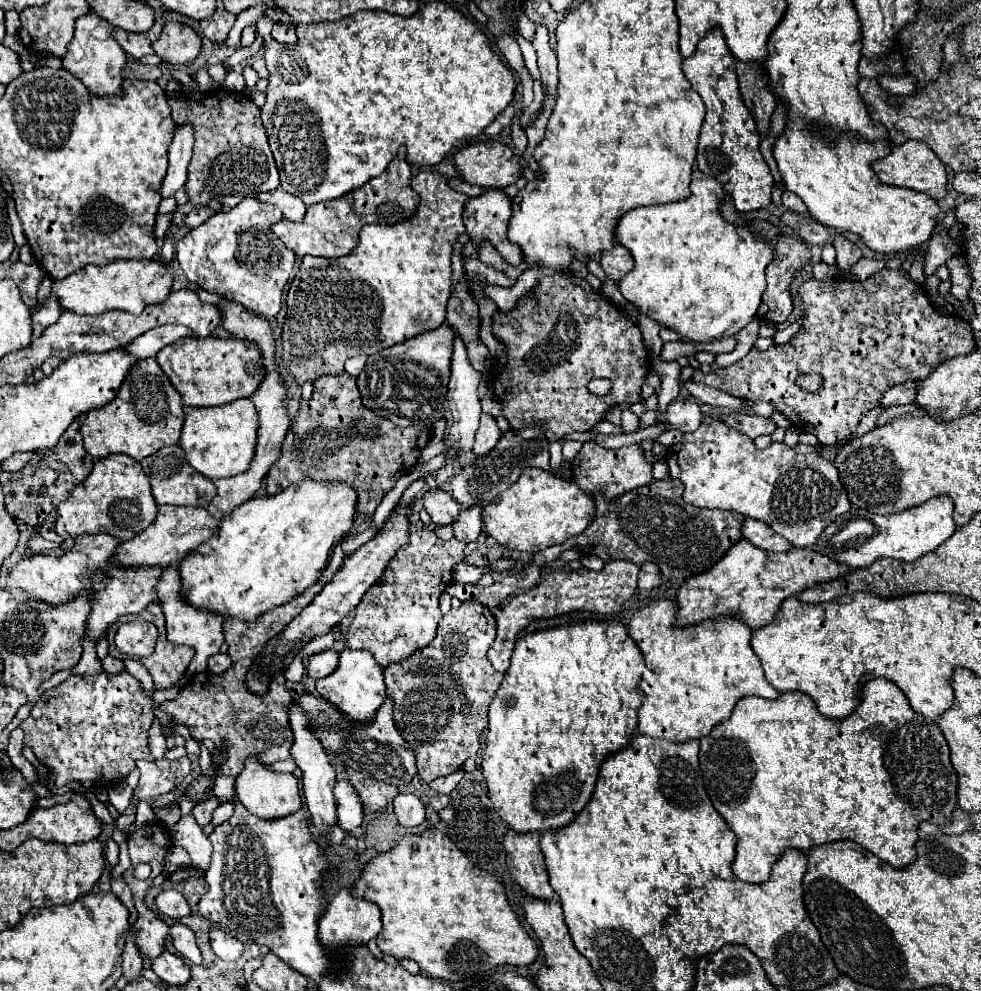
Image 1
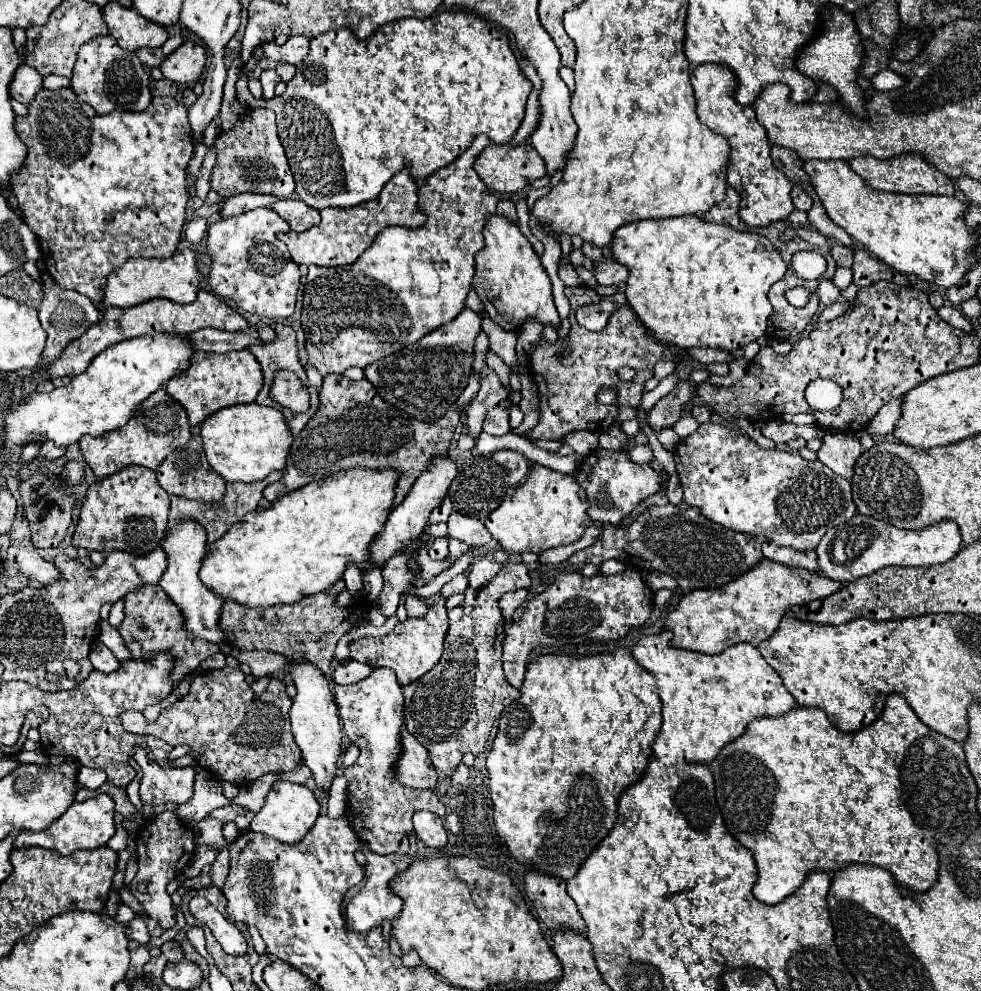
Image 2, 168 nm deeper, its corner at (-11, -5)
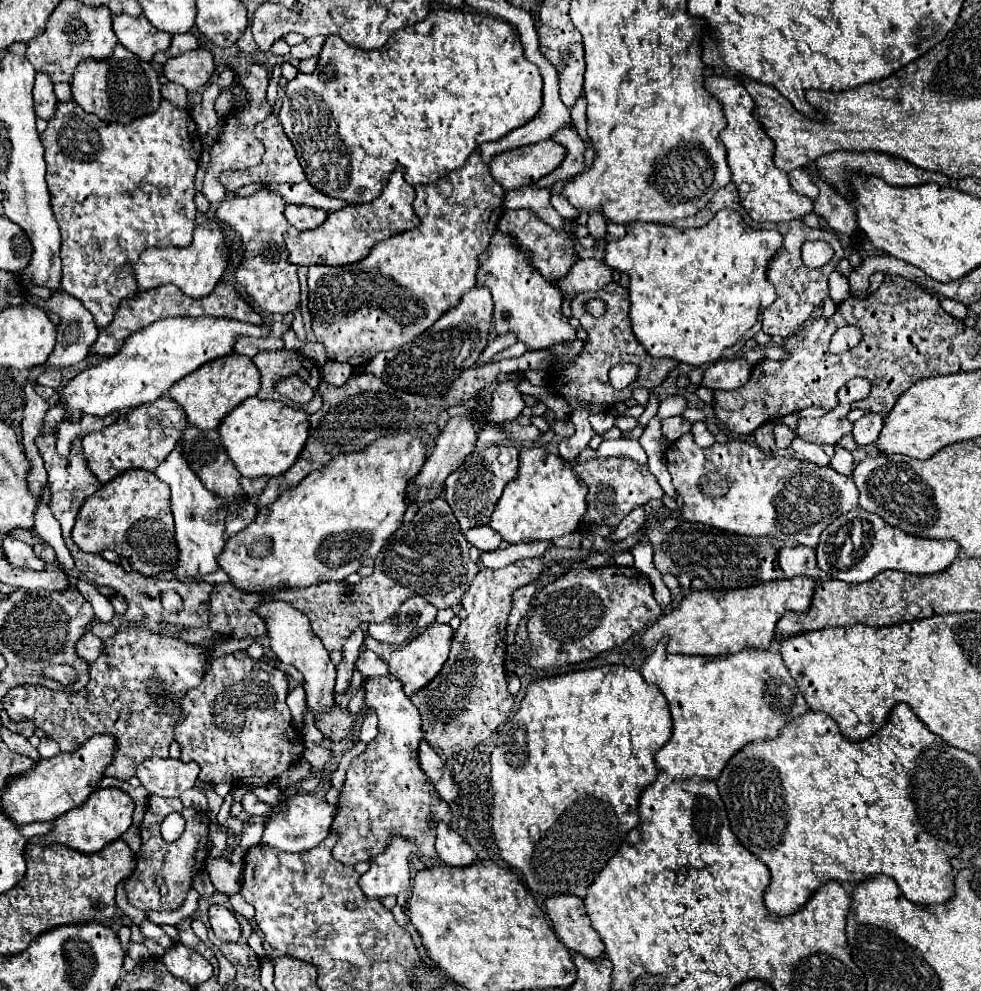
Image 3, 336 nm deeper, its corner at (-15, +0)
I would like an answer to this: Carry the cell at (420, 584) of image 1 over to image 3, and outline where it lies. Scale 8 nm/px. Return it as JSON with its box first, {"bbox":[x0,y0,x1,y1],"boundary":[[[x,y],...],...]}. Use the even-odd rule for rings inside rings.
{"bbox":[364,623,452,697],"boundary":[[[432,623],[430,627],[424,629],[422,635],[410,639],[406,645],[396,647],[396,645],[386,645],[380,641],[374,641],[372,637],[364,639],[366,647],[372,649],[380,659],[384,659],[390,665],[390,673],[396,675],[396,679],[400,679],[404,693],[408,697],[412,697],[414,693],[418,693],[420,689],[424,689],[442,669],[442,665],[448,661],[448,653],[450,653],[450,643],[452,643],[452,629],[450,625],[440,625],[440,623]]]}

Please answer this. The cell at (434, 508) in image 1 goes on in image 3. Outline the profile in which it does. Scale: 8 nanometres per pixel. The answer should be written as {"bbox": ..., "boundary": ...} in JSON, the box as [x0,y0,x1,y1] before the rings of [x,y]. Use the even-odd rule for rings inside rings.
{"bbox":[466,525,502,551],"boundary":[[[478,525],[476,529],[470,529],[470,531],[466,533],[466,541],[468,541],[470,545],[474,545],[476,549],[480,549],[480,551],[494,551],[494,549],[500,547],[502,537],[500,537],[492,527],[488,527],[488,525]]]}

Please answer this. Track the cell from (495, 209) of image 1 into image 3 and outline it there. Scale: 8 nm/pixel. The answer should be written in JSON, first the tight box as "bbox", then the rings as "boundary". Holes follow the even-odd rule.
{"bbox":[476,231,576,351],"boundary":[[[496,231],[490,239],[488,249],[478,257],[478,281],[476,285],[484,285],[492,291],[494,297],[494,327],[498,333],[514,331],[518,339],[532,351],[552,349],[556,343],[568,343],[576,339],[576,329],[562,315],[560,293],[556,293],[554,285],[548,285],[536,269],[528,265],[528,255],[520,253],[520,249],[512,249],[512,241],[504,239],[500,231]]]}

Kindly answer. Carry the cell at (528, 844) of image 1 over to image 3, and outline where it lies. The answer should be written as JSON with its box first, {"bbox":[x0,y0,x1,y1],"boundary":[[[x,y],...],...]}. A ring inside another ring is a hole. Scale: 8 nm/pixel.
{"bbox":[546,895,604,961],"boundary":[[[574,895],[548,897],[546,911],[552,919],[556,935],[570,951],[580,953],[590,961],[604,957],[604,943],[592,929],[582,899]]]}

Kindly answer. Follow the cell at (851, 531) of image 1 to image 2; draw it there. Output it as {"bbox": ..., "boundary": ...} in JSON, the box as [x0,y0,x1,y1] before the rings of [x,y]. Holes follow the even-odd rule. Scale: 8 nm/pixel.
{"bbox":[816,514,962,584],"boundary":[[[856,514],[852,520],[844,522],[844,526],[836,526],[836,530],[828,530],[828,534],[824,534],[824,538],[818,544],[816,554],[818,554],[820,572],[832,580],[846,584],[856,578],[874,574],[886,566],[944,564],[950,558],[954,558],[954,554],[958,554],[960,544],[962,544],[960,530],[952,520],[942,520],[922,530],[900,530],[892,524],[874,520],[872,516]]]}

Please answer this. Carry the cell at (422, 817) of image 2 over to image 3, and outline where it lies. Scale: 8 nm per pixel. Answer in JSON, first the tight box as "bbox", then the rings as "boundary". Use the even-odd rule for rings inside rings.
{"bbox":[436,823,478,867],"boundary":[[[446,823],[438,825],[436,851],[440,853],[440,859],[450,867],[468,867],[478,861],[470,845]]]}

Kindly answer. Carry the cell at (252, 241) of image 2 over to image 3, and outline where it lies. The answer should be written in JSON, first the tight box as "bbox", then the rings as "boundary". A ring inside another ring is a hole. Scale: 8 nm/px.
{"bbox":[216,189,300,315],"boundary":[[[260,189],[248,197],[230,197],[220,203],[216,217],[232,227],[244,245],[242,265],[236,269],[236,281],[246,289],[246,293],[270,315],[274,313],[294,313],[300,315],[300,283],[296,275],[296,265],[288,263],[288,251],[284,245],[284,235],[298,235],[284,217],[286,201],[282,195],[268,189]]]}

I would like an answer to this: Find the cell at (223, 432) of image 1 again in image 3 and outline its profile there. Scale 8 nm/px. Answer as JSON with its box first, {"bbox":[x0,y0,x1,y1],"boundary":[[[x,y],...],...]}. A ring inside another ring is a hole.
{"bbox":[218,397,310,477],"boundary":[[[250,397],[224,417],[218,431],[228,457],[234,461],[242,477],[276,477],[296,463],[308,441],[310,421],[308,413],[298,407],[290,407],[282,401],[262,401],[258,397]]]}

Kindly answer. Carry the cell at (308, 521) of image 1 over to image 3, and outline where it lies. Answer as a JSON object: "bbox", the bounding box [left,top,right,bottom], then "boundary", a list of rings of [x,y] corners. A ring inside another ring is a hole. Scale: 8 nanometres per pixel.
{"bbox":[218,427,428,591],"boundary":[[[416,427],[406,433],[380,437],[362,451],[334,457],[322,469],[308,473],[300,485],[282,493],[270,507],[258,509],[256,521],[250,527],[228,537],[218,565],[232,577],[234,587],[246,591],[264,591],[268,587],[294,589],[322,581],[344,581],[362,565],[372,567],[386,539],[402,525],[406,507],[410,505],[408,485],[426,461],[428,443],[428,435]]]}

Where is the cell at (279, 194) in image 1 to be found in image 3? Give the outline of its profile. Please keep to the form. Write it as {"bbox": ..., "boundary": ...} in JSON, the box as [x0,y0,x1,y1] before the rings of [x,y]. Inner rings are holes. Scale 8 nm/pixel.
{"bbox":[286,205,328,231],"boundary":[[[286,205],[286,219],[298,229],[298,231],[308,231],[316,229],[320,223],[324,223],[328,217],[326,211],[316,209],[316,207],[306,207],[306,205]]]}

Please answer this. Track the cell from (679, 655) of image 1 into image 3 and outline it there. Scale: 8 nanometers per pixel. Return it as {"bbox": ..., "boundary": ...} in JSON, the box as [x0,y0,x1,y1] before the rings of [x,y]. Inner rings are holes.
{"bbox":[642,641,808,781],"boundary":[[[660,641],[654,653],[642,665],[642,677],[646,683],[654,683],[666,697],[674,721],[674,731],[670,741],[656,753],[656,765],[660,771],[672,779],[708,779],[714,781],[732,755],[742,747],[758,739],[776,739],[786,723],[804,715],[808,705],[786,669],[780,653],[764,649],[744,649],[732,655],[720,657],[700,657],[700,655],[670,655]]]}

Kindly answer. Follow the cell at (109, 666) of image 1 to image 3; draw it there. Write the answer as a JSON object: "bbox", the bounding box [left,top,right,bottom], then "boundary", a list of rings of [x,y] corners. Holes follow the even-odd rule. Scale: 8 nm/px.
{"bbox":[76,631,102,661],"boundary":[[[86,631],[78,643],[76,643],[76,651],[78,651],[78,657],[84,659],[84,661],[94,661],[98,655],[100,655],[100,649],[102,649],[102,639],[92,635],[90,631]]]}

